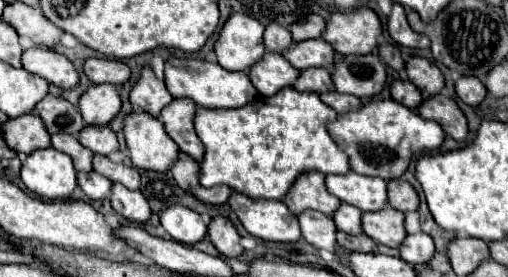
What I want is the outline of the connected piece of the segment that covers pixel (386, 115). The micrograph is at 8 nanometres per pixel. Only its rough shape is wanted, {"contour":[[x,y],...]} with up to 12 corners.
{"contour":[[370,100],[328,134],[350,170],[400,178],[444,130],[400,102]]}

